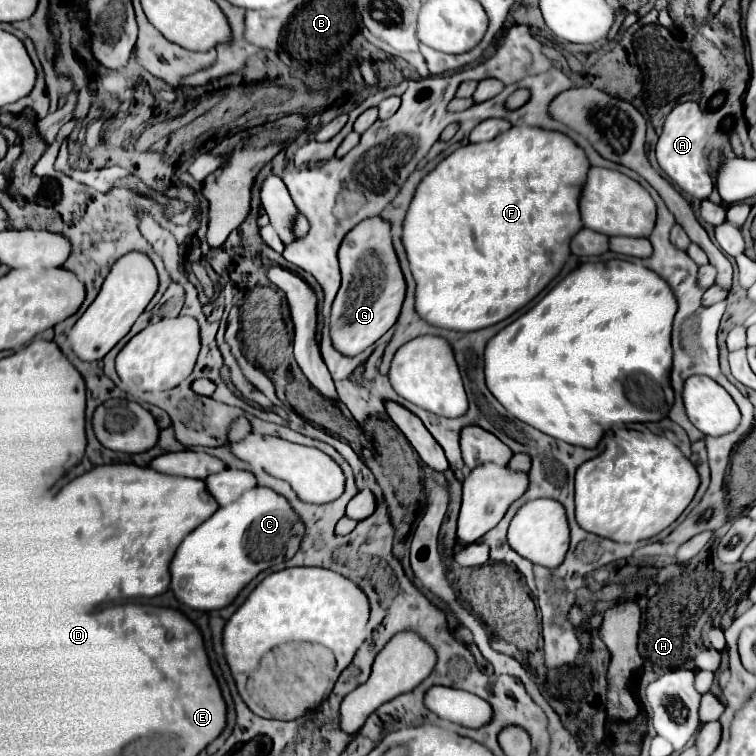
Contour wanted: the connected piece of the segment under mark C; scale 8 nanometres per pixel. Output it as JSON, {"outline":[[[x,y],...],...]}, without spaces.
{"outline":[[[252,487],[232,499],[230,505],[220,507],[210,519],[198,525],[174,553],[170,563],[170,589],[174,591],[176,599],[192,609],[198,611],[214,611],[230,605],[234,597],[240,593],[244,585],[248,585],[258,573],[274,565],[276,561],[288,561],[296,551],[304,535],[304,525],[298,515],[290,509],[288,501],[266,487]]]}

